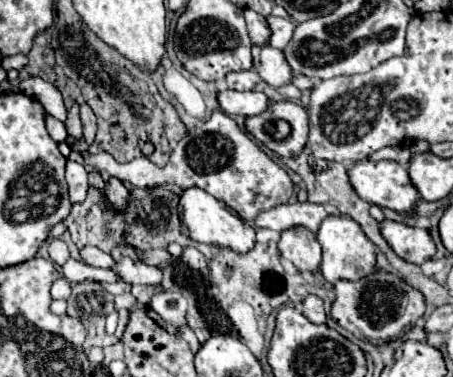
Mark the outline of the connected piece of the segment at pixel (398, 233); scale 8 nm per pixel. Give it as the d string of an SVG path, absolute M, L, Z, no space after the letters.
M386 219L380 223L380 233L392 247L392 251L408 263L420 265L422 261L430 259L436 253L436 245L426 229Z

